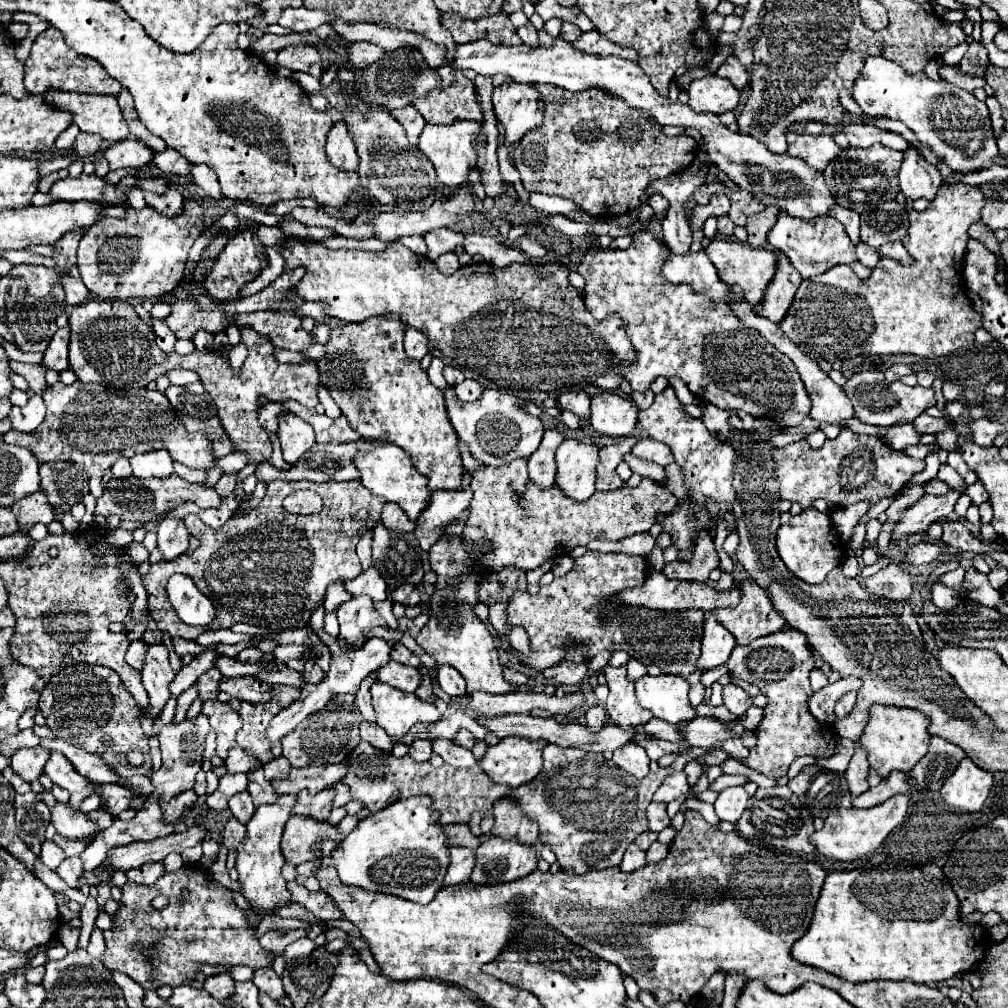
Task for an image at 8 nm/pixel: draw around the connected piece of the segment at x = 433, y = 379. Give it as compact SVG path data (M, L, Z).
M433 357L431 361L431 365L427 370L428 378L432 384L437 386L440 390L444 390L445 388L451 387L447 384L444 376L443 376L443 368L444 362L439 357Z

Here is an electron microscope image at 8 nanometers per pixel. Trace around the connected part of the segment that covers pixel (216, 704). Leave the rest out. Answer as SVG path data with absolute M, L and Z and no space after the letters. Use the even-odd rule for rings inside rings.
M205 700L203 702L203 716L209 720L209 726L217 734L217 756L227 758L229 748L235 744L235 734L241 728L241 718L229 704L219 700Z

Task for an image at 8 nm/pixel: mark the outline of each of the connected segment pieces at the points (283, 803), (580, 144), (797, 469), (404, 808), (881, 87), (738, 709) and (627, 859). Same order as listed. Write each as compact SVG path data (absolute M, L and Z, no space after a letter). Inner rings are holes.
M281 796L275 804L263 804L255 810L253 818L247 822L247 838L237 846L237 862L235 868L239 872L239 884L243 896L251 904L251 912L257 918L277 916L277 910L291 902L291 894L285 888L285 880L281 876L281 868L285 864L279 842L283 828L291 816L291 808L295 806L295 796Z
M533 84L541 98L543 98L543 104L545 104L545 120L539 128L531 130L529 134L525 134L521 138L521 142L517 144L515 148L515 166L521 174L521 184L525 186L525 190L529 192L541 192L541 194L549 194L549 196L561 196L561 198L571 198L575 200L575 204L579 204L581 208L585 208L589 214L595 214L595 216L601 216L601 218L611 218L611 216L619 216L619 214L627 214L631 210L635 210L641 202L641 196L643 196L643 190L645 186L655 180L655 178L663 178L663 176L669 176L669 174L679 174L685 166L693 164L695 158L697 158L697 152L699 152L699 144L695 142L695 138L691 136L665 136L661 134L659 130L659 124L653 122L653 118L649 118L649 114L641 112L641 110L633 110L627 102L621 102L621 98L613 96L613 94L605 94L605 90L581 90L581 92L569 92L569 90L561 90L559 86L537 86Z
M847 426L835 440L827 440L819 450L813 450L807 440L793 442L785 448L773 450L775 480L781 490L781 500L797 502L803 508L813 506L817 498L827 500L831 506L849 506L859 500L869 500L875 504L881 498L897 494L915 472L925 468L923 460L915 460L905 452L897 452L881 438L855 434Z
M409 796L361 820L341 846L331 852L331 858L343 884L429 904L441 888L449 866L445 842L445 832L437 824L437 812L431 810L431 798Z
M869 56L855 82L853 98L863 114L901 120L951 170L955 170L955 162L995 162L999 156L987 106L953 84L937 84L925 74L905 74L887 58Z
M729 682L727 686L723 686L723 704L729 708L731 714L743 716L753 706L753 698L745 690Z
M629 844L629 848L625 850L625 856L623 856L623 862L619 864L621 870L625 872L631 872L635 868L641 868L645 866L645 852L639 850L635 844Z

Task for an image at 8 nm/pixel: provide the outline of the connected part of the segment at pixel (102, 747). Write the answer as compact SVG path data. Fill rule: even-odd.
M89 664L65 666L57 676L49 678L45 690L41 692L39 710L43 712L47 726L57 738L73 746L81 746L91 754L99 754L107 764L127 766L123 754L131 750L141 750L147 762L143 764L143 768L131 768L131 772L137 772L137 770L139 774L147 772L151 758L149 758L147 736L143 734L139 724L141 710L137 708L137 704L133 702L133 696L125 690L121 678L113 670L103 666L89 666ZM101 736L109 736L109 742L103 744Z

